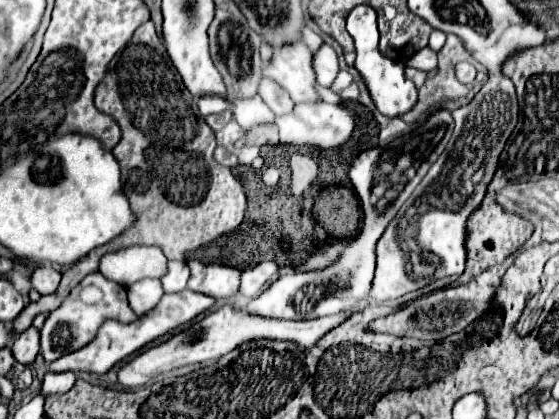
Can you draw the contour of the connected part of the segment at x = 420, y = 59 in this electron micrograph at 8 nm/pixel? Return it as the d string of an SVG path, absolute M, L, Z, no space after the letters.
M427 46L427 48L415 52L405 64L411 68L417 68L417 70L435 70L437 68L437 52Z

